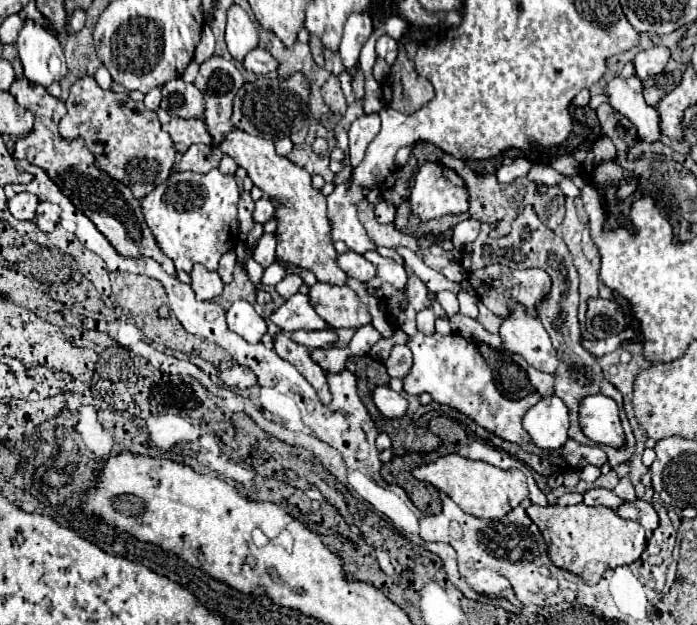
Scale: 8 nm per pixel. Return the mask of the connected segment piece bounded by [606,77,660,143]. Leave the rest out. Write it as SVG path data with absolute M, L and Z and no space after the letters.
M638 77L612 79L606 85L606 95L610 97L610 105L632 121L640 141L656 143L660 139L660 129L656 121L658 111L644 101L642 81Z

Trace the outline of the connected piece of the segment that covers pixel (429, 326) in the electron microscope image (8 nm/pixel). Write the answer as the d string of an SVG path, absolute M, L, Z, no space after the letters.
M430 307L424 309L424 311L420 311L418 317L416 317L416 325L418 325L418 329L424 335L432 335L434 333L434 321L436 321L436 315L434 315L434 311Z

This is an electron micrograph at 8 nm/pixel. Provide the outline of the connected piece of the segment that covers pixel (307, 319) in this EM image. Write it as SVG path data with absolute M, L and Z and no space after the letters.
M296 293L290 299L286 299L284 305L272 313L272 321L286 333L292 333L298 329L304 329L304 331L328 329L328 323L320 319L318 313L314 311L310 297L302 293Z

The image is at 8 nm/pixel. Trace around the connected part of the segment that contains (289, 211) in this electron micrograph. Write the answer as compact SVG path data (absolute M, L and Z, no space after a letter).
M234 129L228 133L228 139L218 145L226 155L230 155L240 167L248 171L248 177L256 187L260 187L270 199L280 201L280 209L276 213L278 217L278 229L276 229L276 257L282 261L288 261L296 267L308 269L316 275L322 283L332 285L346 285L348 275L338 267L336 263L336 249L330 239L330 223L326 215L326 197L322 191L316 191L310 183L310 173L286 157L280 157L274 151L274 143L266 141L264 137L248 135L240 129Z

